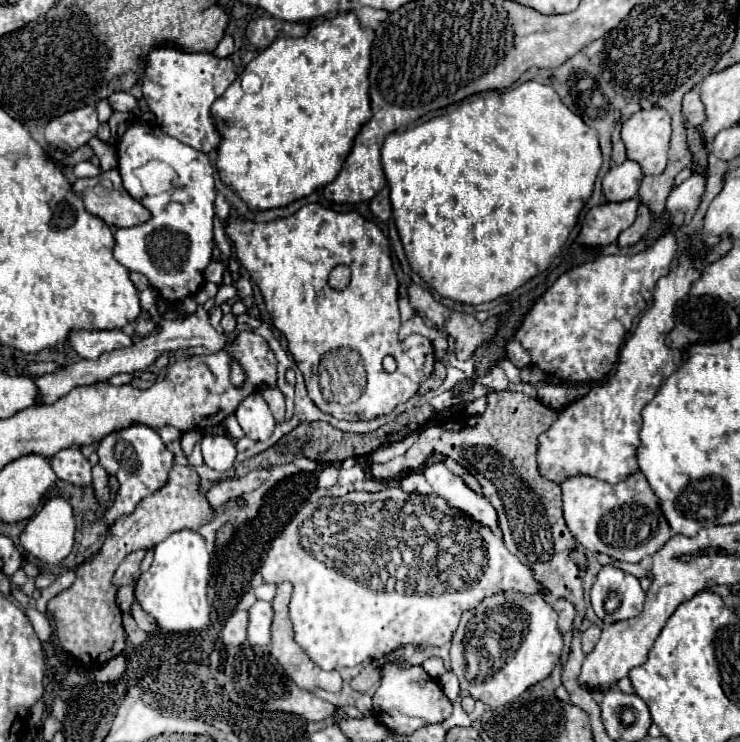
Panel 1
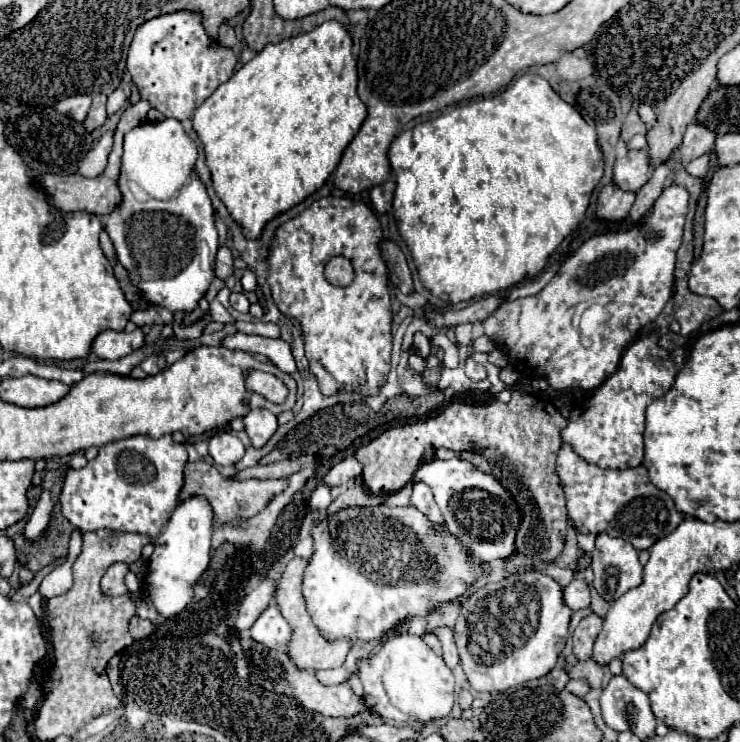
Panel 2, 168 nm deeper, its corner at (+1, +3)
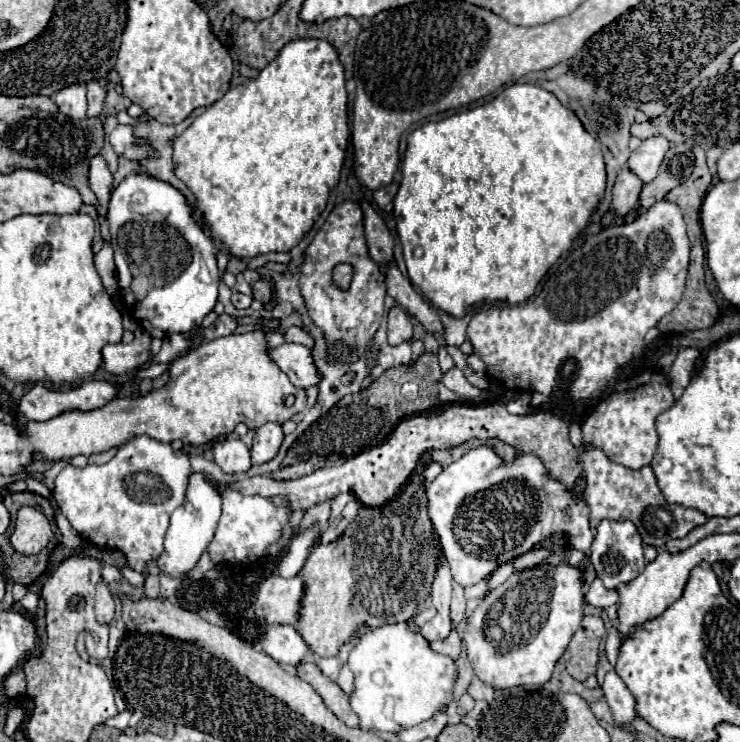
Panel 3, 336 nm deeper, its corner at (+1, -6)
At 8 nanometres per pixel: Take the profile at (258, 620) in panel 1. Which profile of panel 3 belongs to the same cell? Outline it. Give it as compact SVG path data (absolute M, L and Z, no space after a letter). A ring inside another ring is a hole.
M292 625L266 627L260 635L260 643L266 655L270 655L280 665L284 663L288 667L296 667L302 657L310 651Z

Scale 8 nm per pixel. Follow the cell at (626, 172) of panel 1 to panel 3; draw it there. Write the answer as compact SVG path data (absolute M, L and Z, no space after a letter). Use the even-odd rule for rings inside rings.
M652 137L642 141L642 145L628 157L626 167L640 177L642 183L650 183L658 175L658 167L664 159L664 153L668 151L668 141L664 137Z

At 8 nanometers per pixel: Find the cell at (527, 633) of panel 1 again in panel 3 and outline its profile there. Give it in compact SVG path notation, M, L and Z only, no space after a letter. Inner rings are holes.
M574 565L532 567L514 573L500 587L492 589L468 617L468 625L464 629L464 645L476 677L494 689L544 685L546 681L550 681L554 665L564 655L572 635L576 633L576 627L580 627L582 609L584 609L582 581L580 571Z

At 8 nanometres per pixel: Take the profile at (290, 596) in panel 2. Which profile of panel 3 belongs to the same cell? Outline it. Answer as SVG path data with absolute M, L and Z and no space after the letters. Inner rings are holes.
M412 475L408 485L382 507L362 507L356 521L346 529L344 537L328 543L316 545L306 559L300 575L304 575L304 599L300 599L300 611L296 621L296 631L308 643L310 651L320 657L338 655L340 647L348 643L360 623L368 627L382 627L388 623L400 623L410 619L414 609L424 603L430 595L430 585L436 573L436 535L432 533L432 521L426 511L428 499L418 475Z

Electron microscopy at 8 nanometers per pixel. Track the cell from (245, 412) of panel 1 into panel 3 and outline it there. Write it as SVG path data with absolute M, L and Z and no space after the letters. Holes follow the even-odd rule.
M264 423L260 429L256 429L256 435L254 435L254 441L250 447L252 465L270 461L278 453L282 439L284 439L284 433L278 423Z

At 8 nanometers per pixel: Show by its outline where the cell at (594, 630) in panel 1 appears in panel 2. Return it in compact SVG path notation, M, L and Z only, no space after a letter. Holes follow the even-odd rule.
M590 614L586 618L582 618L582 622L578 624L578 628L574 630L572 638L574 638L574 650L572 654L586 662L592 658L592 646L594 646L594 640L596 636L600 634L602 630L602 618L596 616L596 614Z

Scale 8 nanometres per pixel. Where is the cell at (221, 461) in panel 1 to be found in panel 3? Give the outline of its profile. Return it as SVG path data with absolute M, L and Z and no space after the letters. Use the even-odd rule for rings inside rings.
M224 439L214 445L214 461L224 473L244 473L250 469L250 451L240 439Z

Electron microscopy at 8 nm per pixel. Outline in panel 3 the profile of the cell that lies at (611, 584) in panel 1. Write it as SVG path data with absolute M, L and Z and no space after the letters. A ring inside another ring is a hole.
M604 519L596 527L590 561L592 561L598 577L602 579L604 587L608 587L610 591L618 589L620 585L626 585L630 579L640 575L640 571L644 571L644 567L646 567L646 561L642 557L642 539L640 539L640 533L636 531L634 523Z

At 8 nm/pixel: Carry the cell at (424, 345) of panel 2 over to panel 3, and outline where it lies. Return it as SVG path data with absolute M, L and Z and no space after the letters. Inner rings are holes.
M392 309L388 313L388 341L390 345L398 345L402 341L412 339L412 323L406 313L400 309Z

